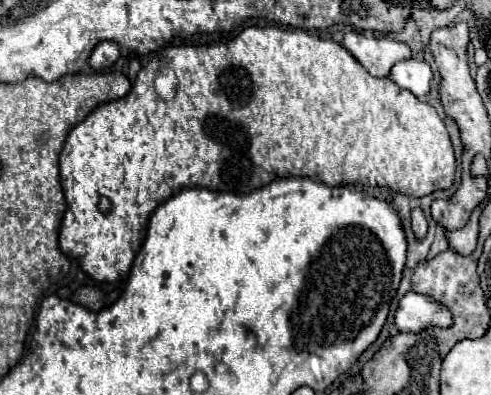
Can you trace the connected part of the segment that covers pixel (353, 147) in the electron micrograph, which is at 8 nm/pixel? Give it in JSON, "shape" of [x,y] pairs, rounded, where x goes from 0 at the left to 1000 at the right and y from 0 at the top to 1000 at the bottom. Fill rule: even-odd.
{"shape":[[[566,63],[546,68],[497,68],[477,99],[460,109],[432,109],[432,114],[346,114],[330,124],[330,139],[301,159],[277,195],[277,210],[269,230],[244,251],[220,256],[200,266],[167,311],[159,311],[122,387],[122,458],[134,499],[134,539],[122,575],[122,630],[130,646],[151,651],[167,681],[196,711],[244,711],[257,706],[265,691],[265,671],[273,661],[273,646],[281,641],[293,590],[301,575],[301,554],[310,534],[330,514],[334,504],[358,494],[367,478],[379,473],[415,473],[428,484],[464,484],[464,489],[509,489],[525,473],[546,468],[558,453],[570,448],[631,448],[644,458],[656,458],[664,468],[701,468],[701,463],[737,463],[737,468],[770,468],[770,473],[794,473],[802,484],[815,484],[835,499],[864,499],[892,478],[912,478],[925,463],[929,438],[929,403],[925,377],[908,332],[904,306],[892,296],[888,276],[876,261],[855,256],[835,230],[815,225],[798,200],[770,200],[758,195],[717,139],[713,129],[672,99],[652,99],[644,89],[623,84],[619,73],[574,73]],[[330,170],[358,175],[363,215],[358,215],[358,246],[354,251],[330,251],[314,225],[318,185]],[[220,499],[228,509],[228,534],[220,544],[208,544],[200,534],[200,504]]]}

